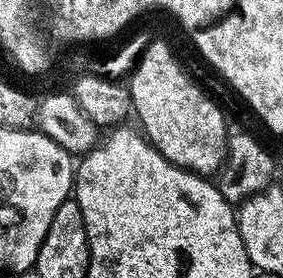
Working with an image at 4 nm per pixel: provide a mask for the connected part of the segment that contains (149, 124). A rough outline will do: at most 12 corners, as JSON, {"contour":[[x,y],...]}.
{"contour":[[158,37],[126,86],[145,139],[211,176],[228,123]]}

